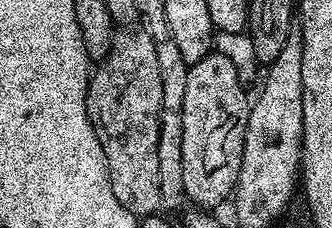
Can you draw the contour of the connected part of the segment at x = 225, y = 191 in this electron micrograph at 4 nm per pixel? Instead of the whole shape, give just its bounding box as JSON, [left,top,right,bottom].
[180,52,251,208]

